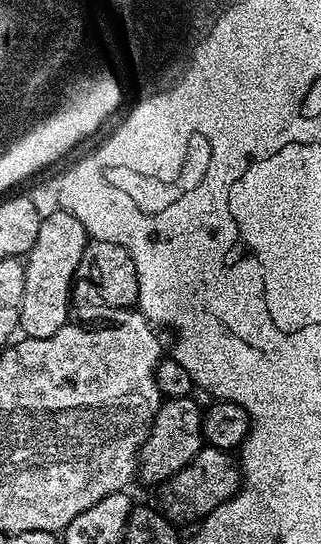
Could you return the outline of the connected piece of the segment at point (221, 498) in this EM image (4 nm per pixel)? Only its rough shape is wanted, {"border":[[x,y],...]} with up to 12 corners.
{"border":[[205,447],[165,481],[161,511],[193,525],[243,479],[231,453]]}

